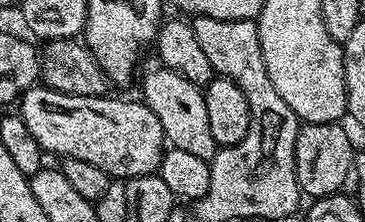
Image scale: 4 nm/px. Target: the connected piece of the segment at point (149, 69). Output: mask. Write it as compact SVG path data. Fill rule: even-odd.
M156 57L148 59L144 60L143 66L139 71L139 83L141 79L140 98L151 109L151 113L155 113L155 117L159 117L159 125L163 125L166 144L175 150L193 153L199 158L213 159L218 146L215 137L211 137L211 125L207 121L207 101L205 100L204 90L198 84L187 81L187 77L175 73L175 69L171 69L161 63L160 59Z

